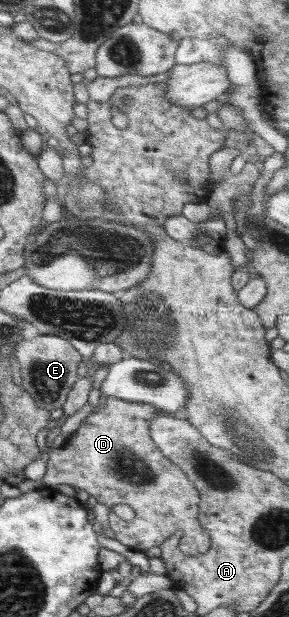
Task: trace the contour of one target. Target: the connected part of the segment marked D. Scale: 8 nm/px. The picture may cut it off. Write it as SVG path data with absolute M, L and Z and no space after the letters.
M107 397L105 405L89 414L62 448L50 449L47 471L41 481L43 487L69 485L86 491L110 509L115 505L133 508L136 514L129 521L112 511L109 515L114 538L133 551L145 552L151 547L159 547L181 531L183 535L178 548L185 555L197 557L211 545L209 534L198 522L200 494L185 472L167 460L151 439L149 425L157 412L161 411L150 403Z

